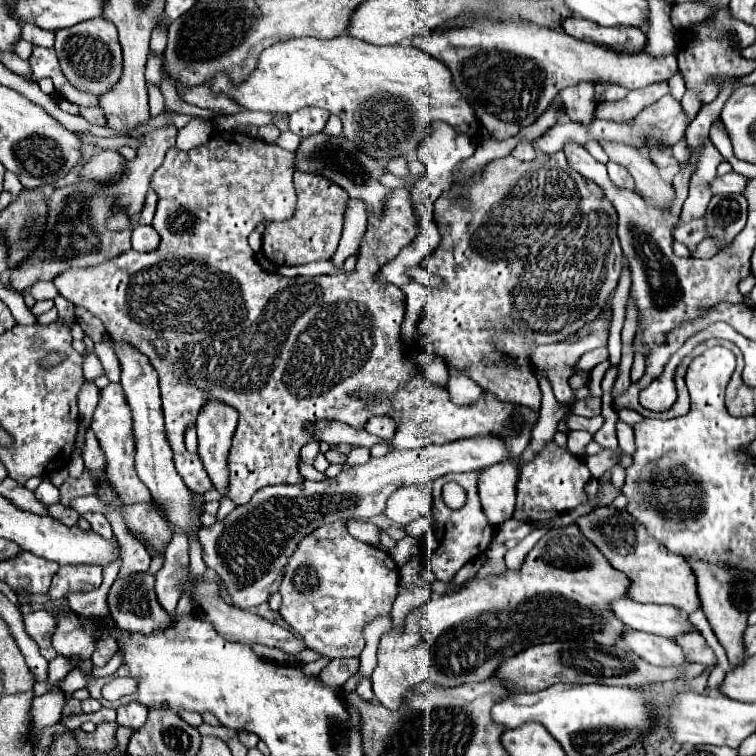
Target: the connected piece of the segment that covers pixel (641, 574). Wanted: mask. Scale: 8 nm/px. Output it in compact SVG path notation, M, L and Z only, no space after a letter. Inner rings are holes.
M602 507L584 517L578 517L576 525L584 533L584 537L590 539L606 555L606 559L612 563L614 569L628 575L628 579L632 581L632 589L628 591L630 599L634 599L638 603L674 605L686 613L700 609L696 579L694 579L694 573L692 573L688 561L684 557L674 555L668 549L664 549L664 545L660 541L648 537L644 525L640 525L626 511Z

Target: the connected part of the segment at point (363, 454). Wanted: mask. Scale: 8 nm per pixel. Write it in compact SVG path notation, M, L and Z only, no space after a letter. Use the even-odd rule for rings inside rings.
M354 447L348 455L348 465L362 465L370 459L370 449L368 447Z

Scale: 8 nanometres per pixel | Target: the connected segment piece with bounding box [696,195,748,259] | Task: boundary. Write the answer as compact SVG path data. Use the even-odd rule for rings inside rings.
M732 195L732 199L712 199L704 215L708 237L698 247L696 257L708 259L720 251L720 245L732 243L744 229L747 216L748 202L743 195Z

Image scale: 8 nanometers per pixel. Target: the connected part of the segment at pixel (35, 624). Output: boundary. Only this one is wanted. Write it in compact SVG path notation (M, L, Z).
M38 609L38 611L30 611L30 613L22 613L22 621L24 621L24 629L26 633L38 643L40 653L46 657L46 661L52 661L56 657L56 651L52 649L52 631L56 627L56 617L52 613L48 613L46 609Z

